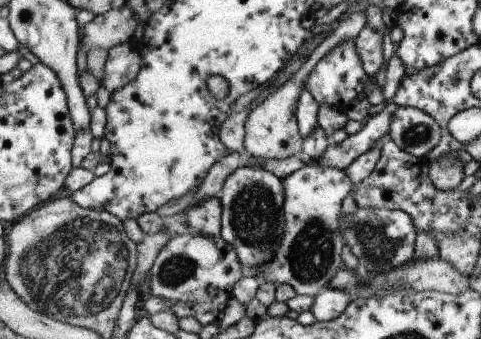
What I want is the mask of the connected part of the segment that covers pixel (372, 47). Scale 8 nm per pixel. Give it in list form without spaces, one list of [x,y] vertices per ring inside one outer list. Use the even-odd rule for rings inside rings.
[[[366,27],[357,36],[355,42],[356,48],[358,48],[358,52],[363,58],[364,68],[367,69],[367,73],[371,78],[387,66],[388,58],[384,56],[382,50],[384,34]]]

